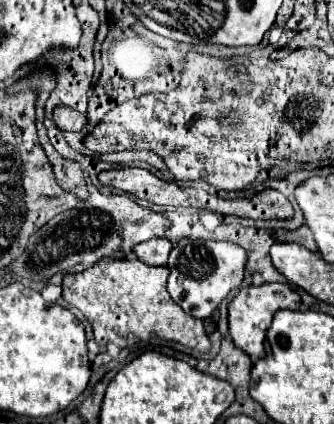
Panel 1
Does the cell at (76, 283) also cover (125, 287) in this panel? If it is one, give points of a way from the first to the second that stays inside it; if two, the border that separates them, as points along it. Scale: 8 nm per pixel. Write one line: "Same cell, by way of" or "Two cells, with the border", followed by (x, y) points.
Same cell, by way of (101, 288)

